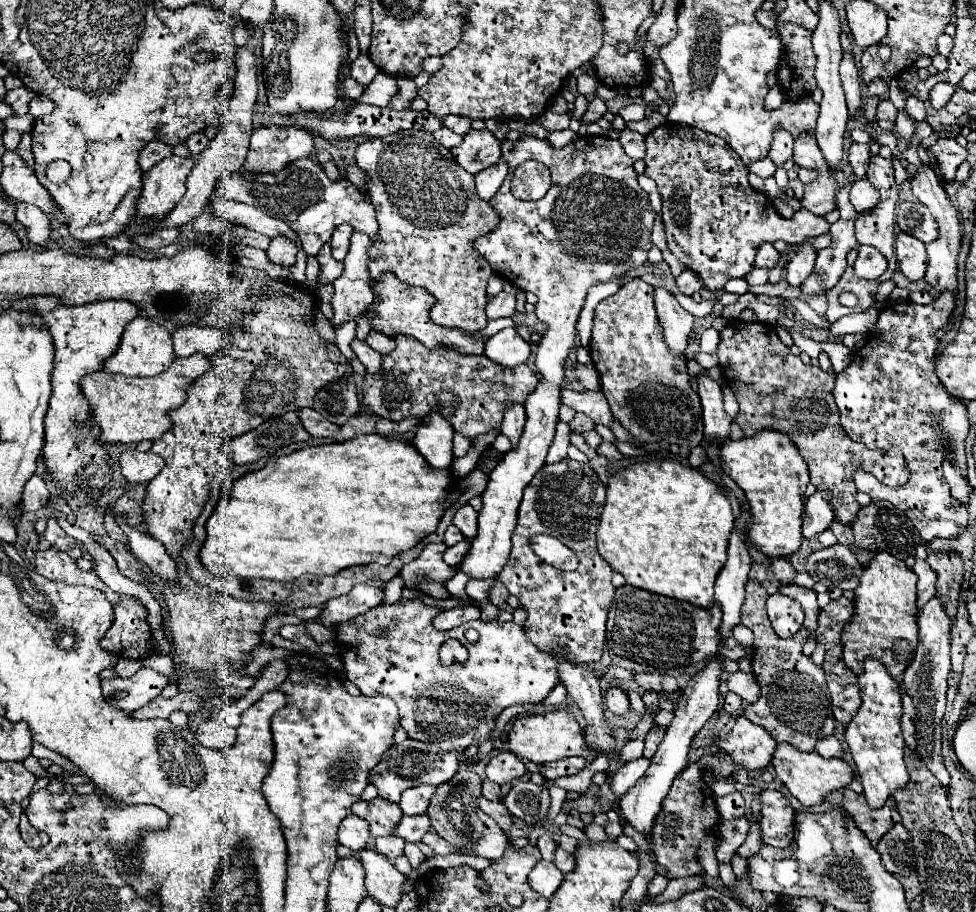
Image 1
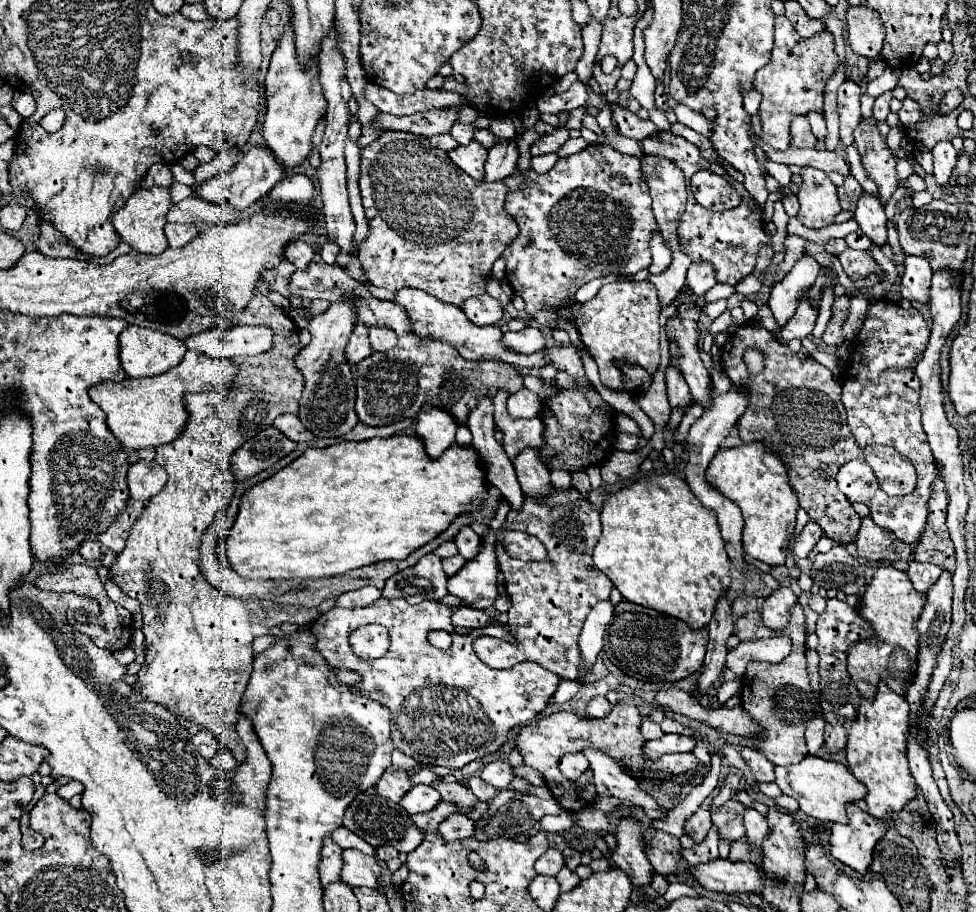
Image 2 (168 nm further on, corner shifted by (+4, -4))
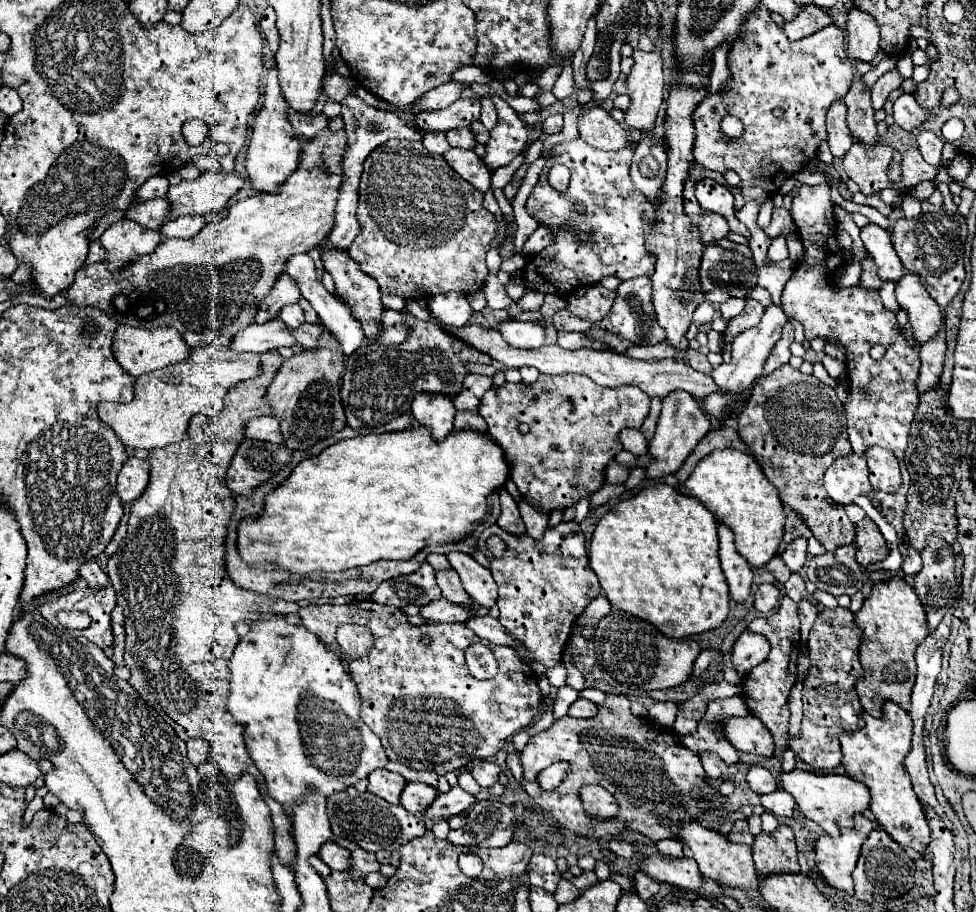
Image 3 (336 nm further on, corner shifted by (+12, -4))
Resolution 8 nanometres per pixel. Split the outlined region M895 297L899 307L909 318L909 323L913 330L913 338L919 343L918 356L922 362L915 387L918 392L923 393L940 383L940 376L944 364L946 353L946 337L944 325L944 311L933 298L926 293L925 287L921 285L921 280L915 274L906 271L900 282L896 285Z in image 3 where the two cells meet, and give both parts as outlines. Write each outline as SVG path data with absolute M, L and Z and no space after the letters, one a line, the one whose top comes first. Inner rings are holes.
M906 271L896 285L895 297L900 309L907 314L913 338L919 345L937 337L944 325L944 311L929 297L915 274Z
M941 327L937 337L931 338L928 342L920 344L918 356L922 362L915 387L918 392L923 393L940 383L940 376L946 353L945 329Z

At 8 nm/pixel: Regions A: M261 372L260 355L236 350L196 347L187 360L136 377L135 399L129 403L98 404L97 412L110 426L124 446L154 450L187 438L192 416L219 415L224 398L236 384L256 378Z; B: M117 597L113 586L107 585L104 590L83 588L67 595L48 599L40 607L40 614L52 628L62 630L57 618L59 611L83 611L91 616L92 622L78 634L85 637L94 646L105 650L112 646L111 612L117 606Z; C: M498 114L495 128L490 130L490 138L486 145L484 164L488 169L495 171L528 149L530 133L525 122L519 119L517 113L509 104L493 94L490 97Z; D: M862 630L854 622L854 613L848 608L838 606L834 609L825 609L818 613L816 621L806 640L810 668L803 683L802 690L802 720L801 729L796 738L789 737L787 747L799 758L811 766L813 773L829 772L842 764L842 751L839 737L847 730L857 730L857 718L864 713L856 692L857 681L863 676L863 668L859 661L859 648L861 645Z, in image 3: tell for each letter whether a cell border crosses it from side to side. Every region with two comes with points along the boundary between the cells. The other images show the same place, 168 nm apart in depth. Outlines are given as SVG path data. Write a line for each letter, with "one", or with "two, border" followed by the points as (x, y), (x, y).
A: one
B: one
C: one
D: one

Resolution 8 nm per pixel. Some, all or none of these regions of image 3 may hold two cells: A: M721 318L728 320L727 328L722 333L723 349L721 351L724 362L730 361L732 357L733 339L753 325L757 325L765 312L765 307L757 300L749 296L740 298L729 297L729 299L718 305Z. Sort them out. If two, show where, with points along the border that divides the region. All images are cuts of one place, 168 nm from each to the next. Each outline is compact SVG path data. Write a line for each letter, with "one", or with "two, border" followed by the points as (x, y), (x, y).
A: two, border (745, 296), (744, 305), (740, 312), (728, 320)

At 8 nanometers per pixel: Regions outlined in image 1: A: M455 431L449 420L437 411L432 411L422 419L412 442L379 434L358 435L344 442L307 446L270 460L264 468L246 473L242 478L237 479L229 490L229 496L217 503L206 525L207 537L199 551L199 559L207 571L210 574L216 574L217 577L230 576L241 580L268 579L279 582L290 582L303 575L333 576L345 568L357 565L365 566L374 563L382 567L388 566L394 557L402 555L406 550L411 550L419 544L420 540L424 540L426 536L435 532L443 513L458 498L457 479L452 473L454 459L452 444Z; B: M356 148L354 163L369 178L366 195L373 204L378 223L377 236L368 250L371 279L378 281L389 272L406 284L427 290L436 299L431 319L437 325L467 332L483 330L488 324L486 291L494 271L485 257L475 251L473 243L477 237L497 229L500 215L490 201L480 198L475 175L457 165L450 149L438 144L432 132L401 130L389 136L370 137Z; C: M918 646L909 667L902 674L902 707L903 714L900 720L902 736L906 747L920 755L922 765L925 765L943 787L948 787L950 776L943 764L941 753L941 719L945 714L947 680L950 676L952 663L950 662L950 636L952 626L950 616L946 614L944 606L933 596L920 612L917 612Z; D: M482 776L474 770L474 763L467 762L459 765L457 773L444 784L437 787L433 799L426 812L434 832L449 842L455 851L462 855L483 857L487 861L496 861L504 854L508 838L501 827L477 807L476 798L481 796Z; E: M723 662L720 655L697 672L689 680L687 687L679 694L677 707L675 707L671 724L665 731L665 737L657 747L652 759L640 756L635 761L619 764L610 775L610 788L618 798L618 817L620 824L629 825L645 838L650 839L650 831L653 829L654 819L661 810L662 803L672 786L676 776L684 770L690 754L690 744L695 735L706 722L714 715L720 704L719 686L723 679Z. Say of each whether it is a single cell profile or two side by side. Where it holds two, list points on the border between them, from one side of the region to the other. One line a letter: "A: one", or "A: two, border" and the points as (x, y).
A: two, border (412, 442), (411, 444), (421, 456), (434, 468), (451, 467)
B: one
C: two, border (904, 693), (914, 706), (913, 723), (917, 752)
D: one
E: two, border (651, 759), (649, 765), (636, 782), (620, 797)

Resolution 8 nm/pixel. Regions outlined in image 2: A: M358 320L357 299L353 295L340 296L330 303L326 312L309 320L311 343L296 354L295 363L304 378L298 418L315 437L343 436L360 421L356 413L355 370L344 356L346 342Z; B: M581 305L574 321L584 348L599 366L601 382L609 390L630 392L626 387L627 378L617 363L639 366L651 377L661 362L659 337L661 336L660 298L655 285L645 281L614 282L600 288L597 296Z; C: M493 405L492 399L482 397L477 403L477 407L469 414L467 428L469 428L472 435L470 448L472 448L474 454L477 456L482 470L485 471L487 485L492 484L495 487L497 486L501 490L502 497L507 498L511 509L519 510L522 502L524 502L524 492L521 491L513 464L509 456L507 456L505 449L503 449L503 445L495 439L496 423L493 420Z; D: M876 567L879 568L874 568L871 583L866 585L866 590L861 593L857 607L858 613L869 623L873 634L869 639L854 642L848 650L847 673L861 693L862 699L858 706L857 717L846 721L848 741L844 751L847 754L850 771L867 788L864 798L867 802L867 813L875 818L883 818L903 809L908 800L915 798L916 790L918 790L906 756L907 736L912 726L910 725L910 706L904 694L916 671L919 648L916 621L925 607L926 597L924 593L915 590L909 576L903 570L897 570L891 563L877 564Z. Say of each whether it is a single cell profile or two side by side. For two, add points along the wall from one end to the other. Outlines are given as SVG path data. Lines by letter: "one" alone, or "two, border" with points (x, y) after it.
A: one
B: one
C: one
D: two, border (903, 695), (890, 689), (881, 680), (876, 685), (875, 695), (872, 699), (862, 697)

